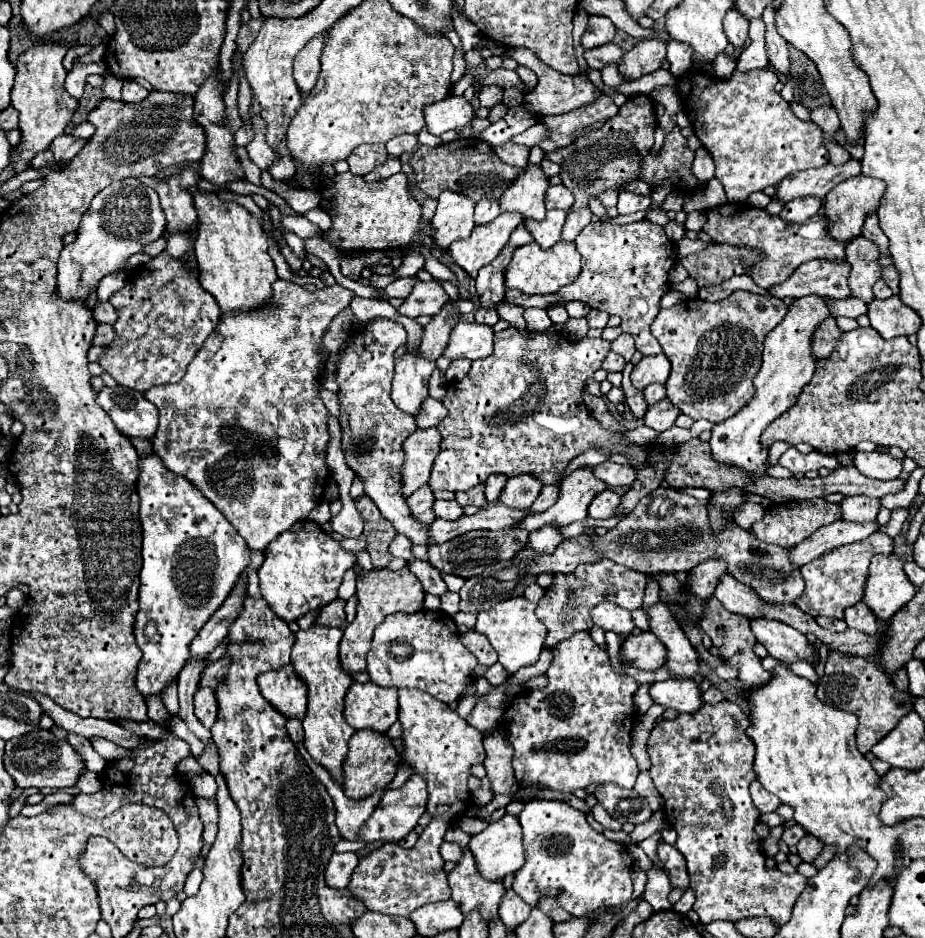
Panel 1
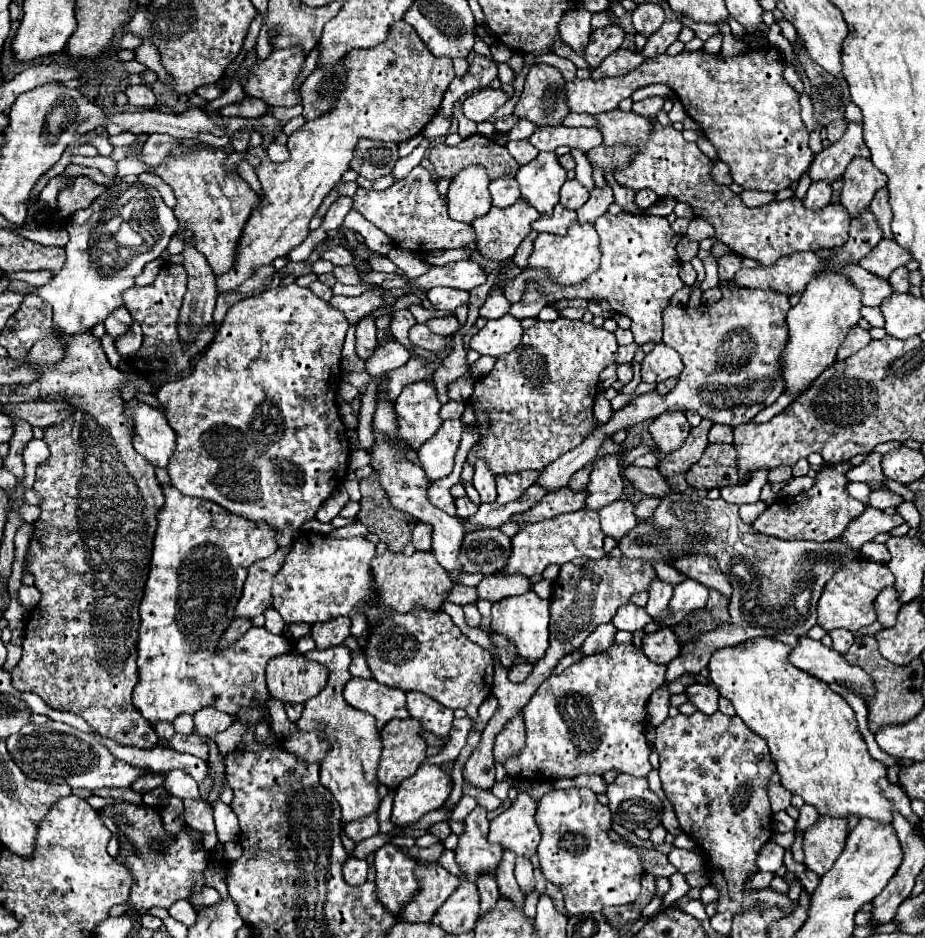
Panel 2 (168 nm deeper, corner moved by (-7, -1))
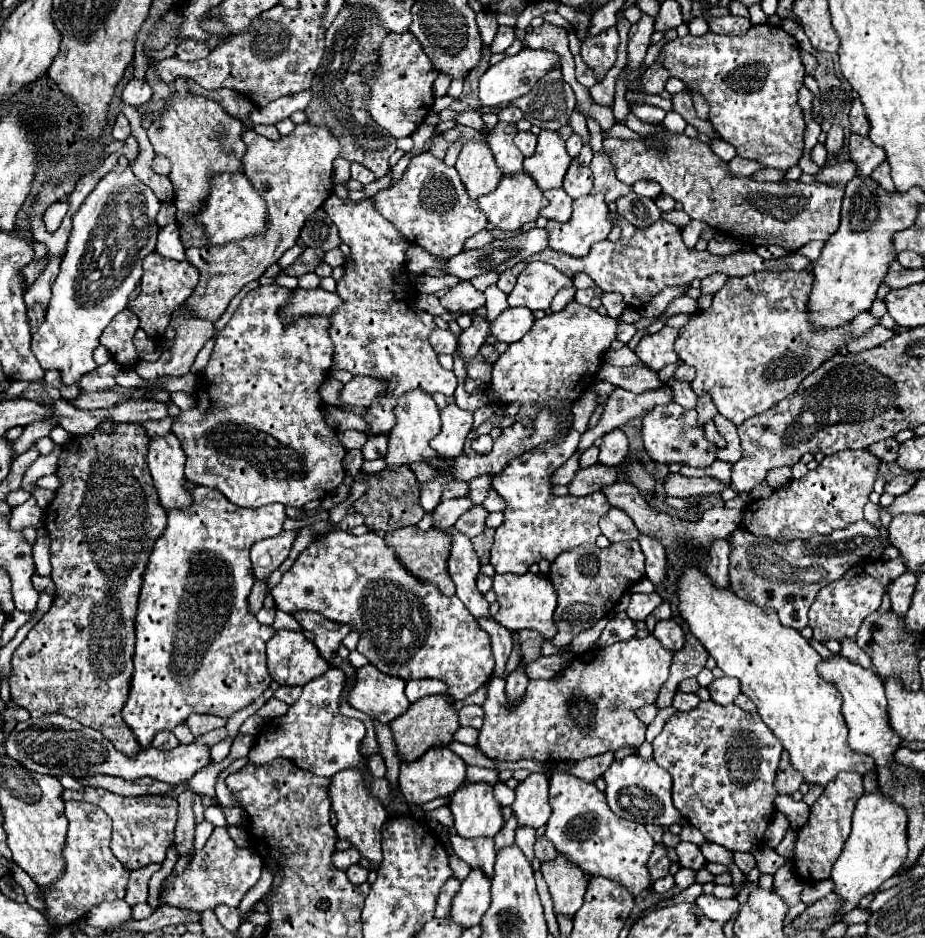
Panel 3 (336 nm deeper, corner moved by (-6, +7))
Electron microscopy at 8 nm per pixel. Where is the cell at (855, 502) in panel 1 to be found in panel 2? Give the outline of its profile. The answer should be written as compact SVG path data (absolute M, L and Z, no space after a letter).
M872 491L870 497L868 497L868 505L874 507L874 509L888 509L888 507L896 507L900 505L904 499L902 495L896 495L896 493L888 493L888 491Z

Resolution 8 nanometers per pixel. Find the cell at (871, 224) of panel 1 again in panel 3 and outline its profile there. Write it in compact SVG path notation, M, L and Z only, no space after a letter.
M883 161L883 165L877 167L877 169L871 173L871 177L873 177L877 183L881 183L887 191L895 191L895 185L893 185L893 179L891 179L891 169L889 169L889 163L887 163L887 161Z

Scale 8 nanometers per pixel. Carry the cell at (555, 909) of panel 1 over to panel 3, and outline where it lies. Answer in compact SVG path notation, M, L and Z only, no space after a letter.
M545 835L535 841L535 857L537 857L539 861L549 861L549 859L553 859L553 853L557 853L557 851L553 849L553 843L551 843Z

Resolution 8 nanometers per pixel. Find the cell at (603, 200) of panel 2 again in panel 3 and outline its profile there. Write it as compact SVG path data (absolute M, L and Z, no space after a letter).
M603 149L593 153L593 159L591 159L591 165L589 167L591 167L593 177L595 177L593 193L605 193L605 201L615 203L625 193L633 193L631 185L625 185L625 183L621 183L617 179L615 167L611 163L611 157Z

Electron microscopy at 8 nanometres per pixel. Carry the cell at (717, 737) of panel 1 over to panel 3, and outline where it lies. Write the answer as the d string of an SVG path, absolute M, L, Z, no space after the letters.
M709 699L709 701L701 701L695 709L687 711L687 713L675 713L673 717L669 717L669 721L663 725L663 731L661 731L661 733L655 737L655 741L653 741L653 759L655 759L663 769L667 769L667 771L671 773L671 777L673 777L673 803L675 803L675 807L679 809L679 813L681 813L691 825L695 825L695 827L707 837L707 841L717 843L717 845L723 845L723 847L729 849L729 851L749 851L749 849L757 847L757 845L763 841L763 833L765 833L765 829L767 829L767 825L769 825L771 815L775 813L773 801L775 801L775 797L777 797L777 791L775 791L775 787L773 787L773 781L775 781L775 773L777 773L777 767L779 767L781 751L783 751L781 741L777 741L777 737L773 737L773 731L761 721L759 713L747 713L747 711L739 709L735 703L723 707L723 705L713 703L711 699Z

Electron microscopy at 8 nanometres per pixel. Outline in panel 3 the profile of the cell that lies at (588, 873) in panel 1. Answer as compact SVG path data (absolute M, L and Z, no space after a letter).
M553 773L549 795L553 813L547 821L545 835L559 853L577 863L585 871L585 875L603 875L607 879L615 879L623 883L633 895L639 895L641 891L651 887L647 861L655 841L645 831L645 825L617 817L609 809L605 793L601 793L593 783L587 783L571 773Z

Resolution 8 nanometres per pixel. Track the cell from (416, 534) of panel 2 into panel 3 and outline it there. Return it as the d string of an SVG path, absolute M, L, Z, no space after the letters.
M459 497L459 499L449 499L449 501L441 501L437 505L437 509L433 511L435 515L435 525L441 529L449 529L451 525L455 525L455 521L467 513L473 505L473 501L469 501L469 497Z

